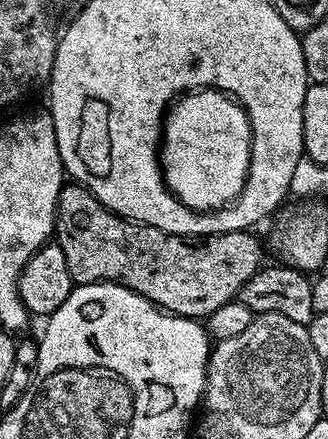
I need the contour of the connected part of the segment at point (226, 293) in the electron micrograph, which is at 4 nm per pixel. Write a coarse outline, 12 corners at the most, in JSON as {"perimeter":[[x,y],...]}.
{"perimeter":[[65,182],[73,284],[121,283],[203,320],[262,266],[251,230],[193,241]]}

